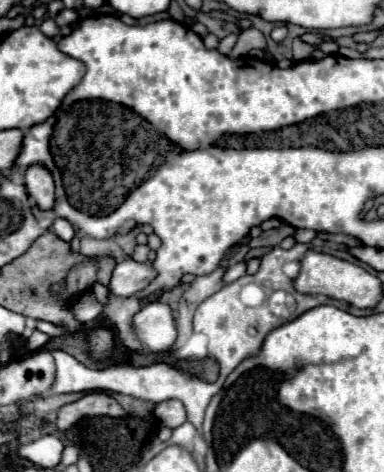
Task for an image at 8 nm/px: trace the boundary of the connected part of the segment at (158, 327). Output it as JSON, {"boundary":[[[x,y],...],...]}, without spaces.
{"boundary":[[[162,301],[146,303],[138,317],[134,317],[134,331],[154,353],[172,349],[176,341],[176,327],[172,309]]]}

